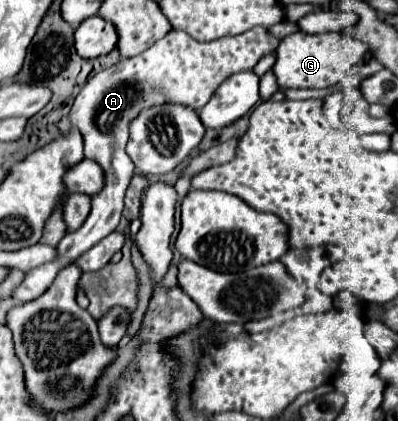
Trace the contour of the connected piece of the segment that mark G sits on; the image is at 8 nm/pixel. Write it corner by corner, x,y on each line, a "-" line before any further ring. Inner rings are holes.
294,33
288,35
276,55
276,63
272,67
278,87
280,89
324,89
334,87
346,75
346,55
368,55
368,47
346,35
346,33
322,33
322,35
308,35
308,33

